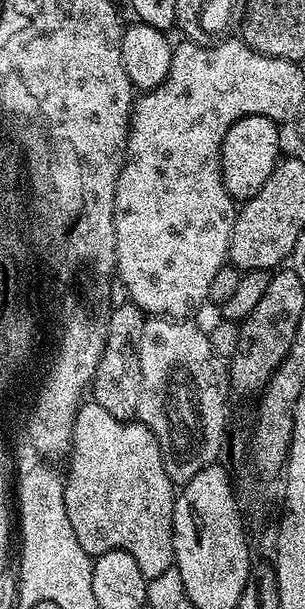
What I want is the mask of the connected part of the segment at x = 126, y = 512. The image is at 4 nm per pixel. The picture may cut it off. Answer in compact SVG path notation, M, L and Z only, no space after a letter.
M95 402L81 403L76 411L72 450L66 467L66 514L70 514L74 538L78 538L78 546L82 546L87 556L95 558L107 552L109 548L117 548L130 554L130 558L138 562L138 570L142 570L148 580L157 578L174 566L176 555L172 541L172 519L177 489L166 474L158 442L146 425L114 418L110 410L102 410L102 406Z

